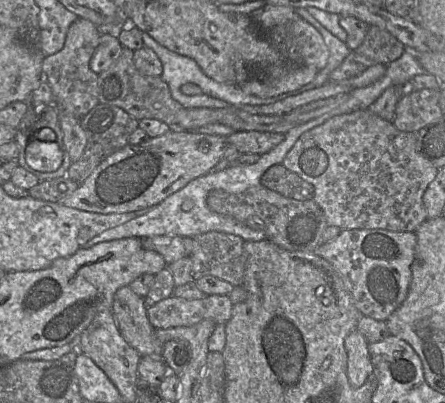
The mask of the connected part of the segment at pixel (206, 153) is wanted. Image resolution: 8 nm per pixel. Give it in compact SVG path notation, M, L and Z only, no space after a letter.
M173 128L146 142L127 144L108 156L70 196L59 203L101 214L155 207L190 181L210 173L222 159L228 145L227 137Z

